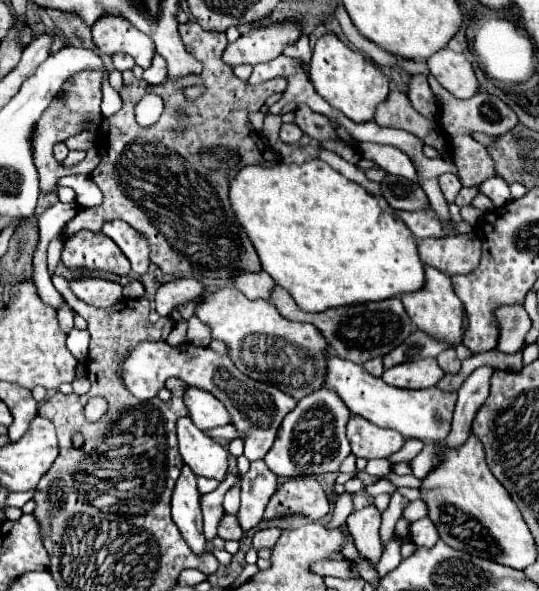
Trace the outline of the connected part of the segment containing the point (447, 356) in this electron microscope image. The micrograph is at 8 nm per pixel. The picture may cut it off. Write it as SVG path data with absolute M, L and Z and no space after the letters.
M447 349L447 351L443 351L443 353L437 357L437 363L439 363L441 369L447 371L447 373L457 373L459 367L461 367L461 361L457 359L455 349Z

